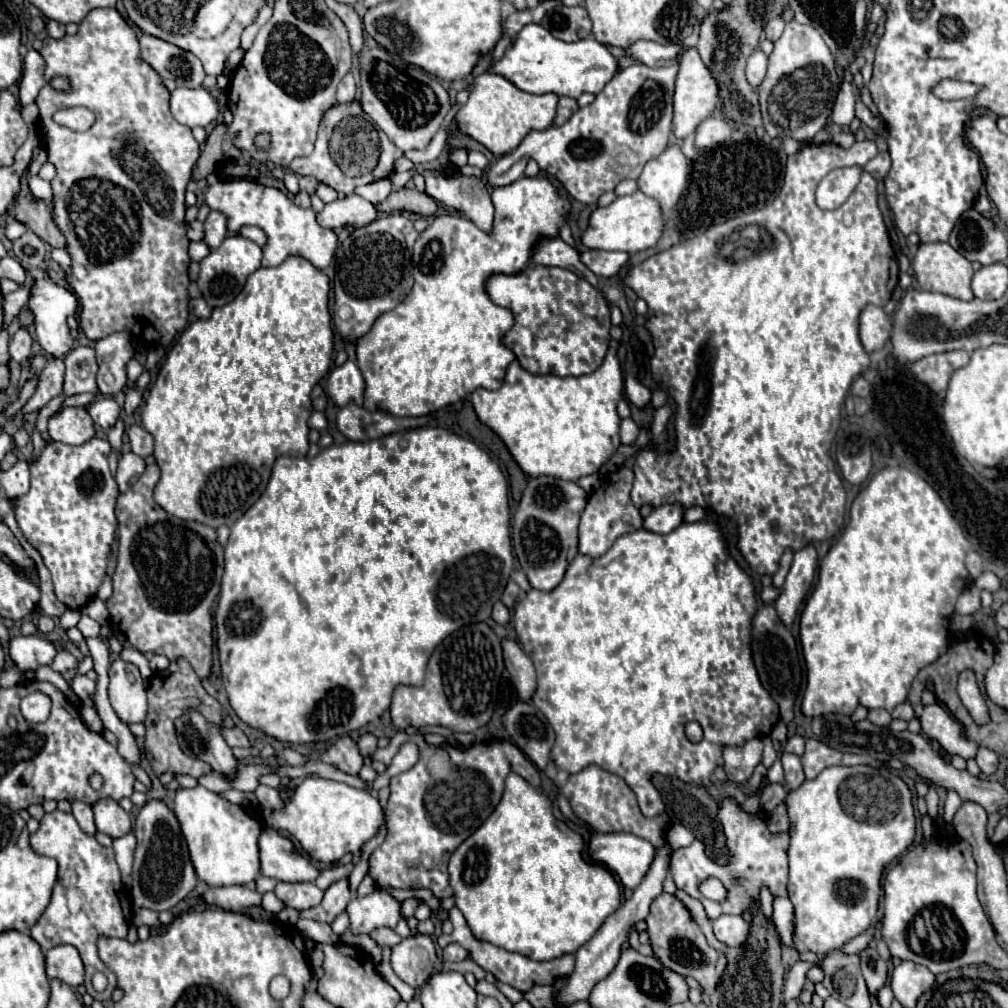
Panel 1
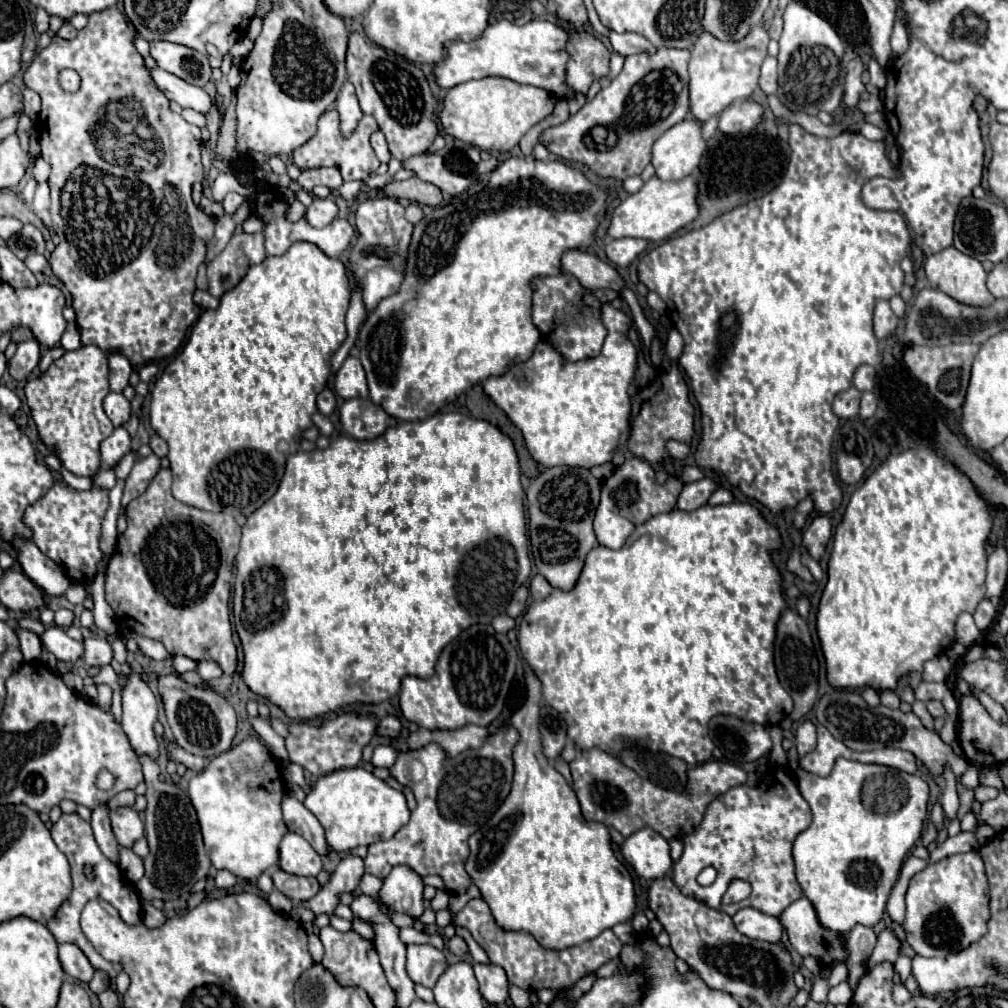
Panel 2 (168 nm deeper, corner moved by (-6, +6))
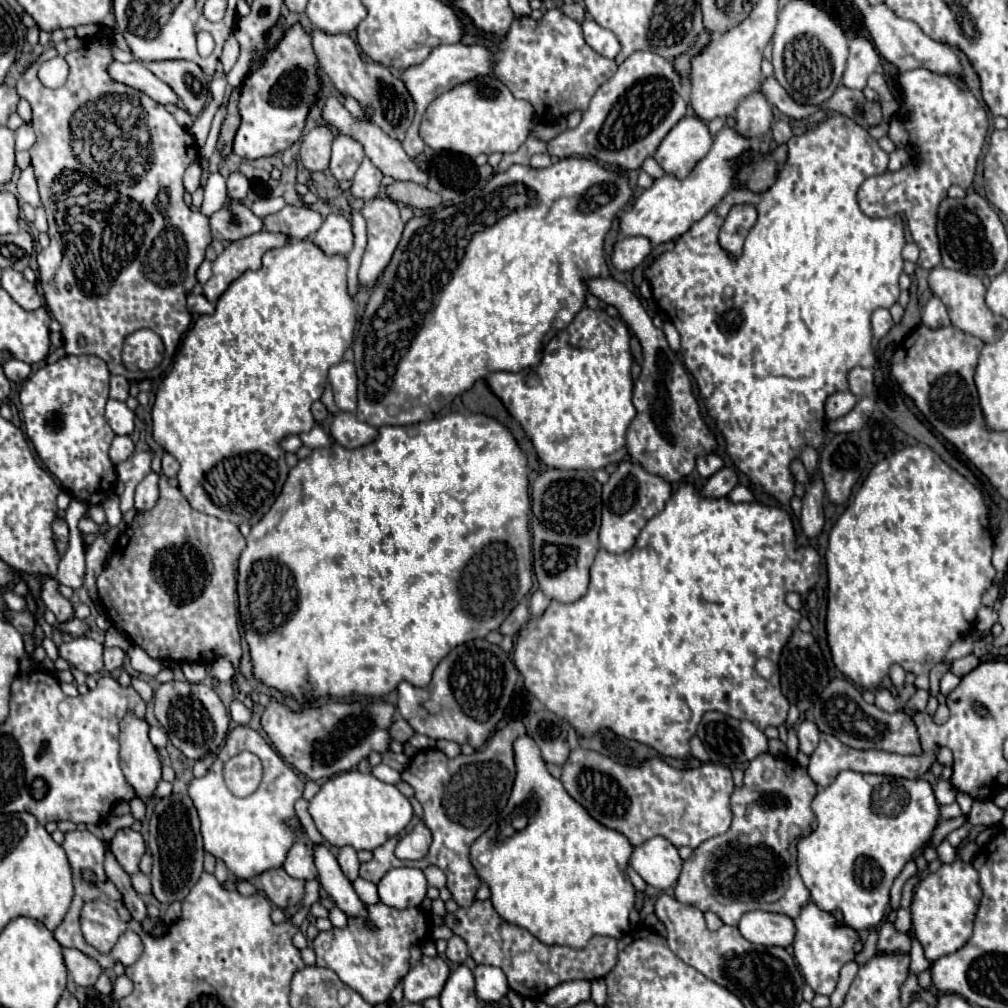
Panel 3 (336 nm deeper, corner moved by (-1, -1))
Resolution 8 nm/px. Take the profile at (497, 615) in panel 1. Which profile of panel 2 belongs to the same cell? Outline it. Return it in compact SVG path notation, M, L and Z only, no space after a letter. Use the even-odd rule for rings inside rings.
M499 614L499 616L493 618L493 628L497 632L509 632L509 630L515 628L515 620L511 616L507 616L507 614Z

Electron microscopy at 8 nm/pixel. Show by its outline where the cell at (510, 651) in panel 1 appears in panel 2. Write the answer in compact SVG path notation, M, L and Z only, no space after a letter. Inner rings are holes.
M523 660L523 676L525 676L525 686L527 686L527 700L525 704L507 720L507 724L511 724L519 736L521 736L521 742L515 746L515 752L513 752L513 760L515 760L515 776L513 776L513 784L511 784L511 792L509 796L505 798L505 802L499 806L499 810L491 816L491 820L479 828L475 834L471 834L469 838L469 858L465 862L465 870L469 874L469 878L473 880L473 884L479 888L481 892L481 898L487 902L489 910L491 910L491 916L495 918L497 926L503 928L503 930L509 930L509 932L527 932L531 934L543 948L547 950L563 950L563 948L569 948L569 946L575 946L575 944L581 944L581 942L587 942L587 940L593 940L595 936L599 936L599 932L603 932L605 928L613 928L615 924L619 922L627 922L631 916L633 916L633 910L635 910L635 890L633 890L633 878L629 874L629 870L625 868L623 862L619 862L611 850L611 836L607 832L607 828L599 822L587 822L583 816L581 816L581 810L579 810L579 802L575 798L575 792L571 790L571 786L565 782L565 778L549 764L549 760L543 756L541 748L539 748L539 730L537 730L537 722L539 722L539 704L541 704L541 680L537 678L537 674L529 668L529 664Z

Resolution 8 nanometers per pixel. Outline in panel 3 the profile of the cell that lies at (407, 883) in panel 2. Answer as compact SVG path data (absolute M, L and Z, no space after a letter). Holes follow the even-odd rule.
M398 867L388 871L378 883L380 901L396 907L408 909L418 907L426 897L426 877L420 869L414 867Z

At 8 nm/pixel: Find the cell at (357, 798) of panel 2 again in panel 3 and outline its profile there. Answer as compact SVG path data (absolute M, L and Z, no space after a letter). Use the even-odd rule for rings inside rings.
M356 769L330 777L310 801L308 811L328 843L336 847L352 845L356 851L380 847L386 839L398 835L414 815L408 797L396 785L388 785L372 773L360 773Z

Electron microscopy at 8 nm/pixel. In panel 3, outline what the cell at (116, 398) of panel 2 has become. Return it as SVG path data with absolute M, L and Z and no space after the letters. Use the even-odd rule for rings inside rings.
M108 399L106 421L116 435L130 435L134 431L134 411L130 411L122 401Z

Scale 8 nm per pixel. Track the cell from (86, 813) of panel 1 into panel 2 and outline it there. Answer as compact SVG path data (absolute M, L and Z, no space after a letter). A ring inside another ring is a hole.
M99 804L97 808L93 808L91 812L91 828L95 834L95 840L101 848L101 852L109 858L117 862L117 840L111 832L111 824L109 824L109 810L105 804Z

